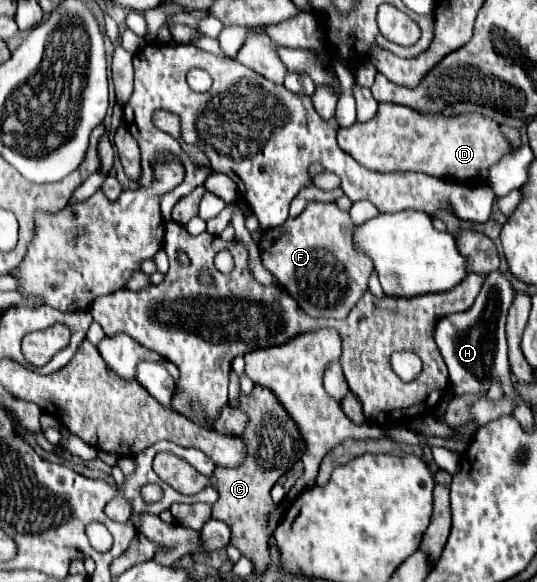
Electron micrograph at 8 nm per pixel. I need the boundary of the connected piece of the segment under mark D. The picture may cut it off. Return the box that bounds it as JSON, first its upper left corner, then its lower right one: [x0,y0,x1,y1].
[336,104,512,186]

